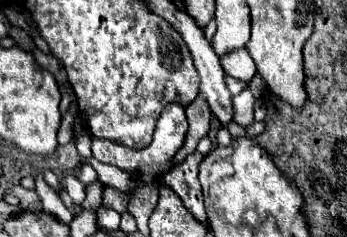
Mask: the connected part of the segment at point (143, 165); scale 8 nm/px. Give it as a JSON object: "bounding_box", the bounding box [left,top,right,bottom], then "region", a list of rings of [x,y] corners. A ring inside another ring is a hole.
{"bounding_box":[92,103,188,179],"region":[[[168,103],[168,107],[164,107],[164,111],[158,117],[154,139],[152,139],[152,143],[148,147],[144,147],[144,149],[128,149],[124,145],[116,145],[116,143],[106,141],[106,139],[94,139],[92,155],[102,163],[116,165],[118,169],[130,173],[132,177],[136,173],[136,175],[152,175],[152,177],[160,179],[164,173],[170,171],[172,159],[174,159],[176,151],[182,147],[186,131],[188,131],[188,123],[186,123],[186,115],[184,115],[184,107],[180,103]]]}

